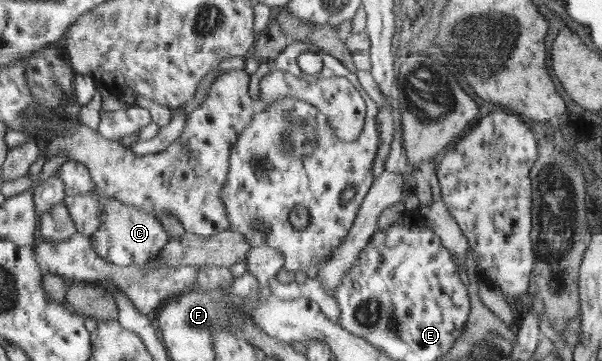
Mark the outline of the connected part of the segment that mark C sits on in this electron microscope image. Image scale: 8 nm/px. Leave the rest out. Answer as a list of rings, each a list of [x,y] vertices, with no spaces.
[[[103,197],[103,226],[99,227],[99,232],[93,233],[92,246],[98,251],[99,256],[108,263],[119,266],[142,266],[143,262],[157,257],[167,243],[173,240],[163,224],[159,222],[157,216],[149,213],[145,209],[127,205],[117,199]]]

